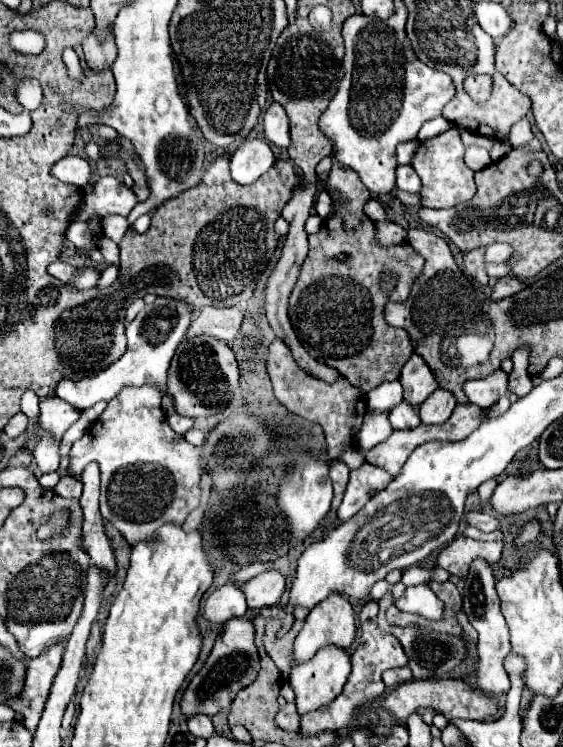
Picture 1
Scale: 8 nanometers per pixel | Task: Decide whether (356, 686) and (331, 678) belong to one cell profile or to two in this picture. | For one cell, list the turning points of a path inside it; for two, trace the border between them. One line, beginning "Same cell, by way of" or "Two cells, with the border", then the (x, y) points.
Two cells, with the border (301, 715), (330, 704), (332, 700), (336, 699), (336, 696), (342, 693), (352, 671), (350, 650)

